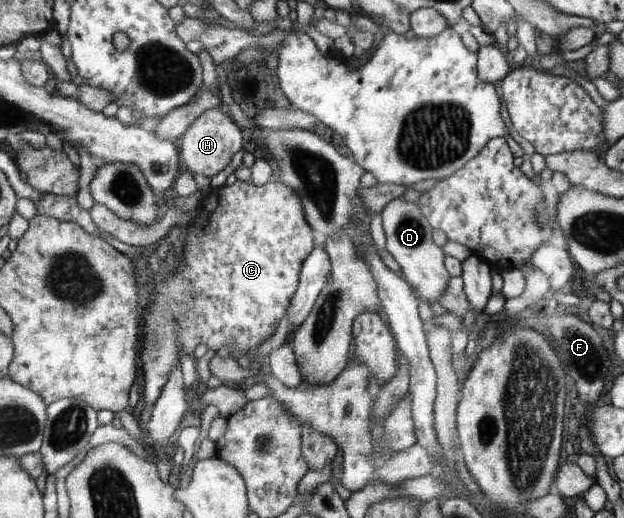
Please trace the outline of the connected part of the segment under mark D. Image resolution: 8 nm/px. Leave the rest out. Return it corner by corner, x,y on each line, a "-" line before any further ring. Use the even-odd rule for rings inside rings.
402,197
390,200
380,213
386,235
386,250
401,266
402,278
406,279
416,298
433,304
446,290
450,273
445,267
444,251
432,240
433,228
420,212
419,204

